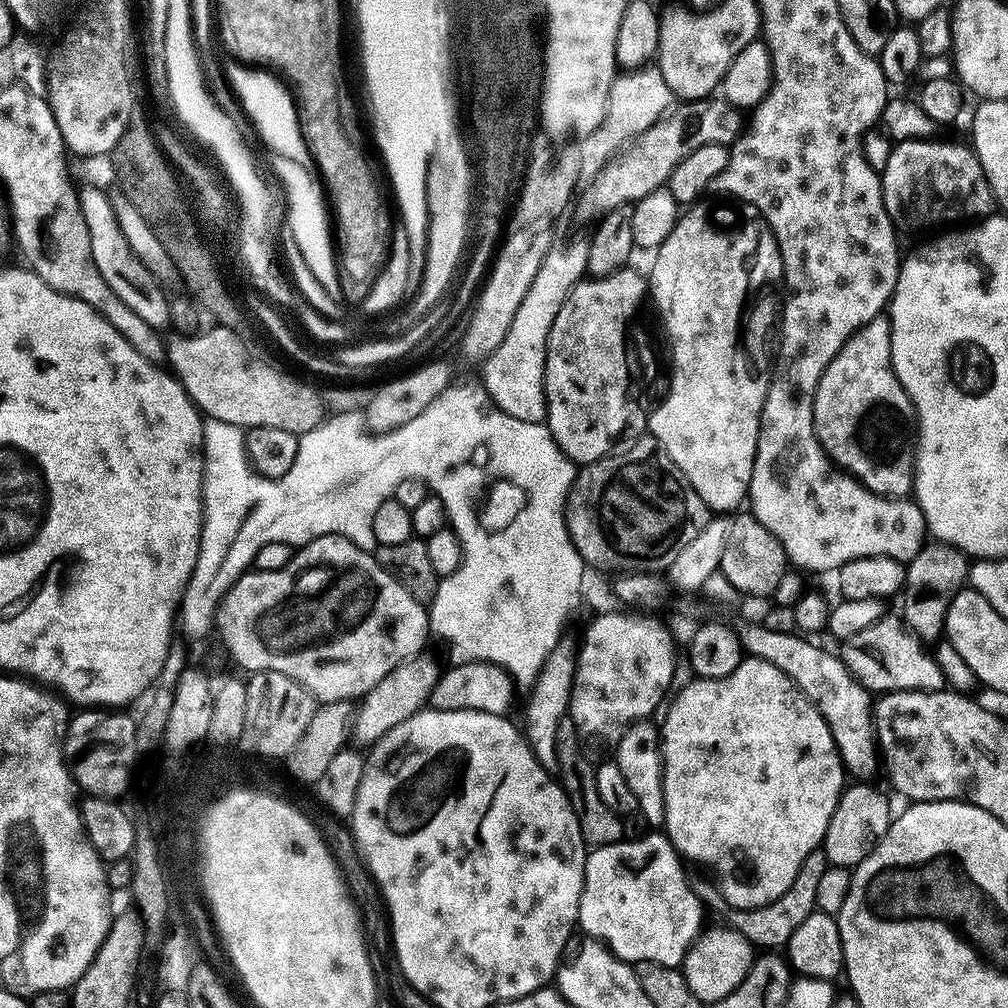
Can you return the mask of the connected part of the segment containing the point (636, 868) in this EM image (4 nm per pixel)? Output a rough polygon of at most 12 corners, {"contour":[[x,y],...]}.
{"contour":[[652,830],[587,853],[578,924],[671,968],[702,932]]}

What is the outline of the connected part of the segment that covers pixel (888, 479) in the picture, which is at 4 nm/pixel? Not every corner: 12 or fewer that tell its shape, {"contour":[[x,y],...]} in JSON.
{"contour":[[881,314],[826,366],[813,430],[877,496],[913,491],[918,417]]}

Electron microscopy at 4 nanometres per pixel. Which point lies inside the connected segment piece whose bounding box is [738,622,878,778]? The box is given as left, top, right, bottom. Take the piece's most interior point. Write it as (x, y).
(843, 701)

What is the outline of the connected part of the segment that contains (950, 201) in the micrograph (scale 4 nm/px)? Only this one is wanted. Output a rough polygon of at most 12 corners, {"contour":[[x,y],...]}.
{"contour":[[901,140],[880,181],[897,229],[995,213],[967,143]]}

